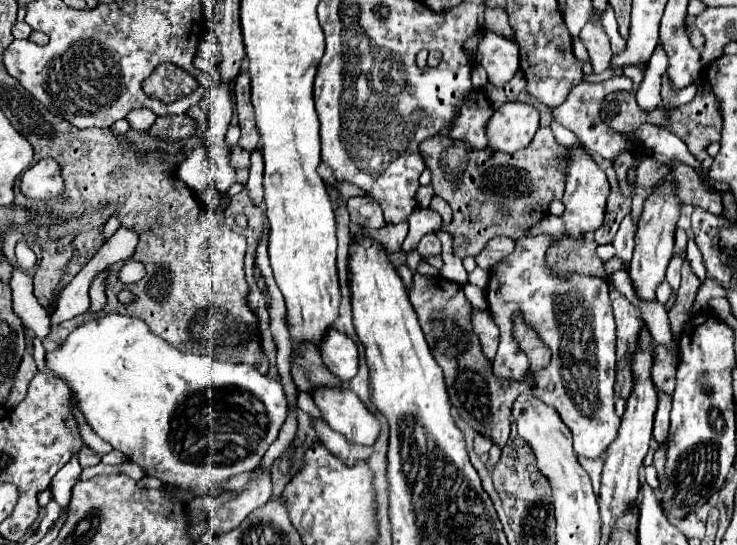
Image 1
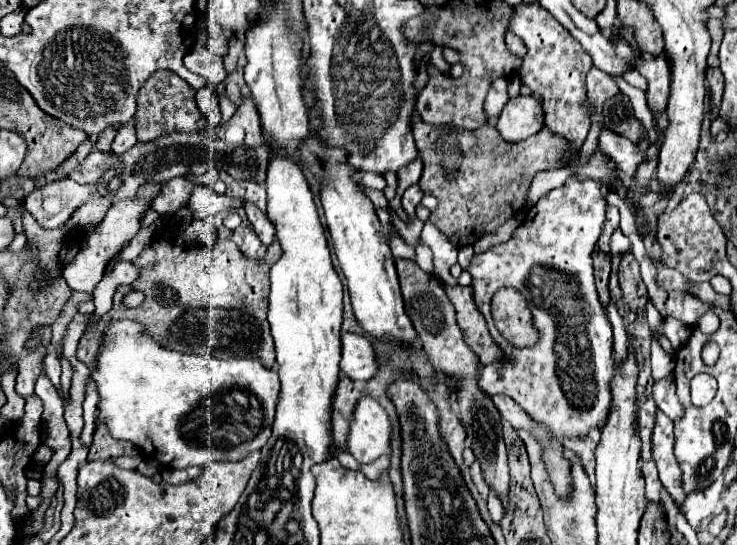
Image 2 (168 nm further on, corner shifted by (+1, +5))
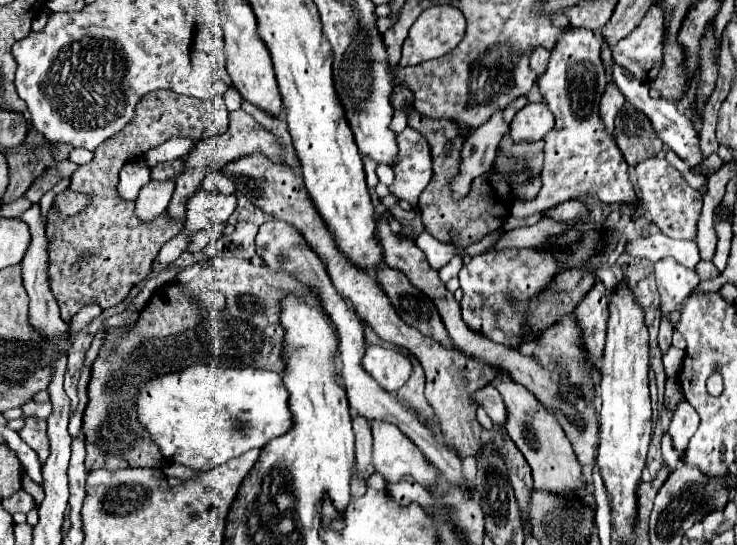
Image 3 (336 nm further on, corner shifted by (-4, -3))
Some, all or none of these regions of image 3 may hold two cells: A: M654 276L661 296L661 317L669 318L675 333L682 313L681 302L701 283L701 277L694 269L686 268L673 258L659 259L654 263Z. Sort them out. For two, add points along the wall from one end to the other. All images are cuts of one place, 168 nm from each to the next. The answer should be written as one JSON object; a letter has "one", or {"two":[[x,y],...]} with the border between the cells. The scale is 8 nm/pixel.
{"A":"one"}

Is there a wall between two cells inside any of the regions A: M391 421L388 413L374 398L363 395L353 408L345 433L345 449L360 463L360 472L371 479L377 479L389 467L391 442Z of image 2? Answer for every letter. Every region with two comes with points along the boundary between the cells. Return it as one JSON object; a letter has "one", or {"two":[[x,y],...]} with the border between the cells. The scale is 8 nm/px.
{"A":{"two":[[388,455],[383,454],[377,456],[372,461],[360,463]]}}

